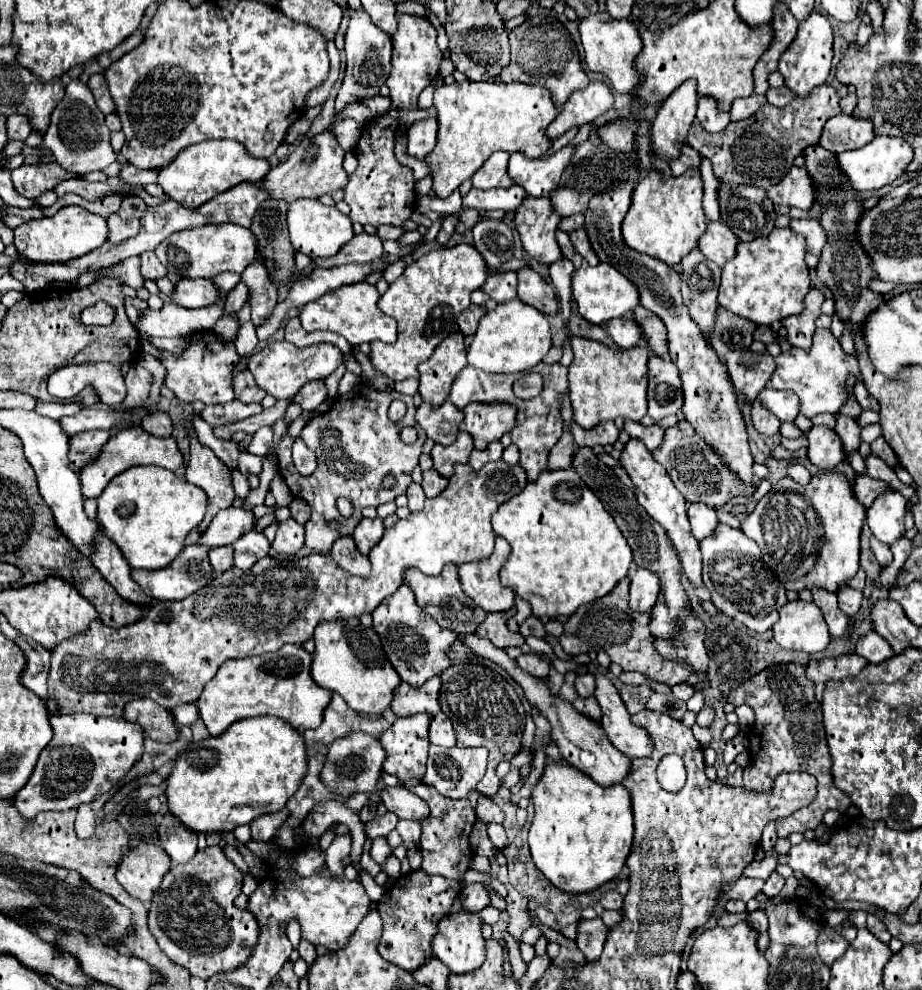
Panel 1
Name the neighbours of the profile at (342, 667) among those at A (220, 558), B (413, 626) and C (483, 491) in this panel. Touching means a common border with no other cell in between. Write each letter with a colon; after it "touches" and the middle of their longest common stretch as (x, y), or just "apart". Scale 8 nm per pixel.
A: apart
B: touches (385, 653)
C: touches (333, 619)

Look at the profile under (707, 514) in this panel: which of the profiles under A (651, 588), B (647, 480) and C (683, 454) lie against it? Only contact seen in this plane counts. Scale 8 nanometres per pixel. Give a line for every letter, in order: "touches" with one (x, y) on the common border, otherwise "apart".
A: apart
B: touches (689, 523)
C: touches (702, 502)

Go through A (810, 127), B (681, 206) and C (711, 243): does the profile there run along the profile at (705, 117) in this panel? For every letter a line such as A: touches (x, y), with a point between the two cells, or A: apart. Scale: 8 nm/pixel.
A: touches (710, 132)
B: apart
C: apart

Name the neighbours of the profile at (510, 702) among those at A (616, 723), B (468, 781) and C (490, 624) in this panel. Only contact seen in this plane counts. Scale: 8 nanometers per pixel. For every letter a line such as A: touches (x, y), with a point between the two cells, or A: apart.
A: apart
B: touches (486, 760)
C: apart

